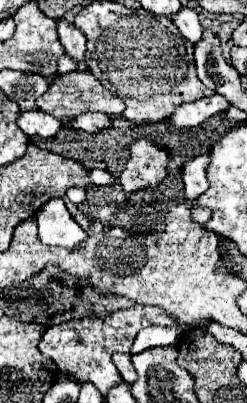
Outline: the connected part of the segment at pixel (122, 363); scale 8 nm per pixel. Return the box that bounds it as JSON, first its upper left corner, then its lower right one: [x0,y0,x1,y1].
[112,354,136,384]

